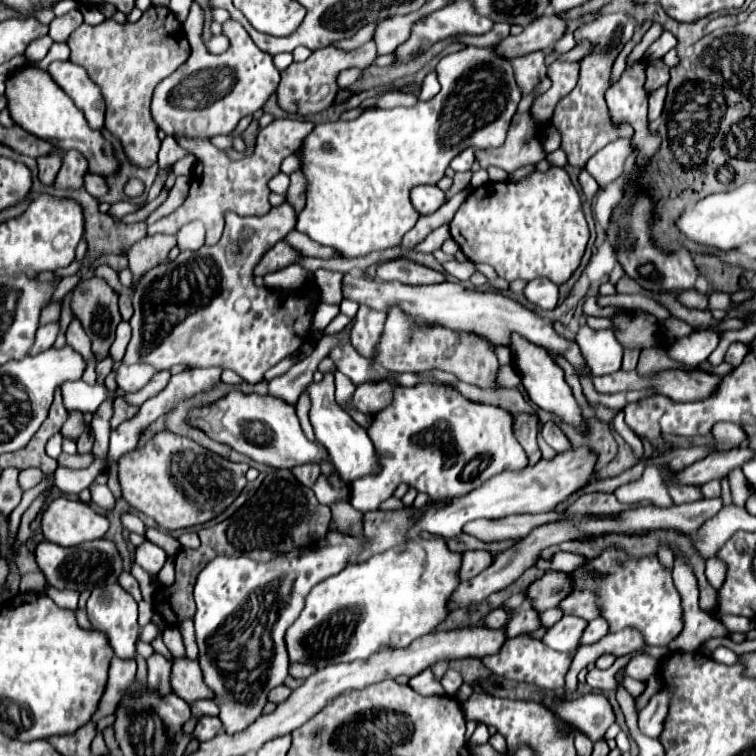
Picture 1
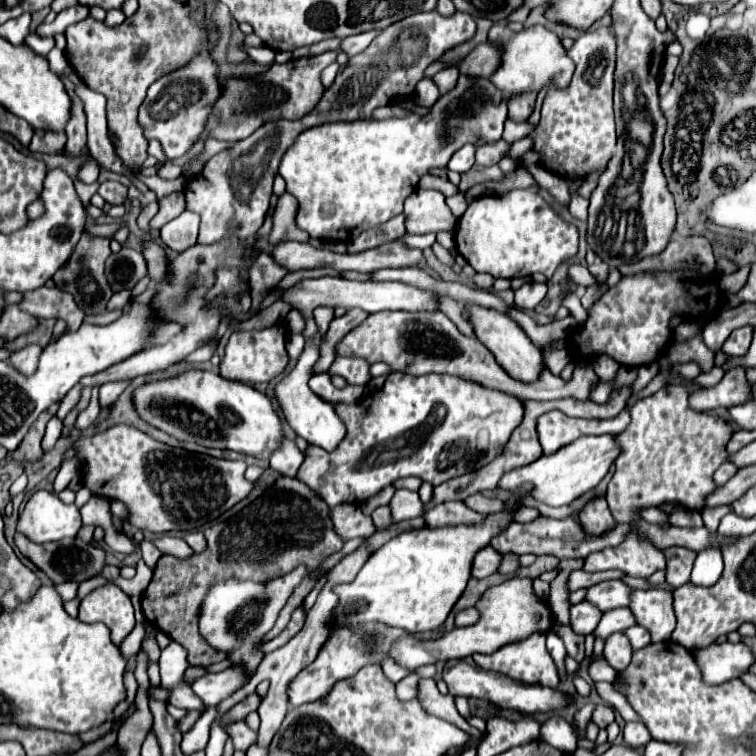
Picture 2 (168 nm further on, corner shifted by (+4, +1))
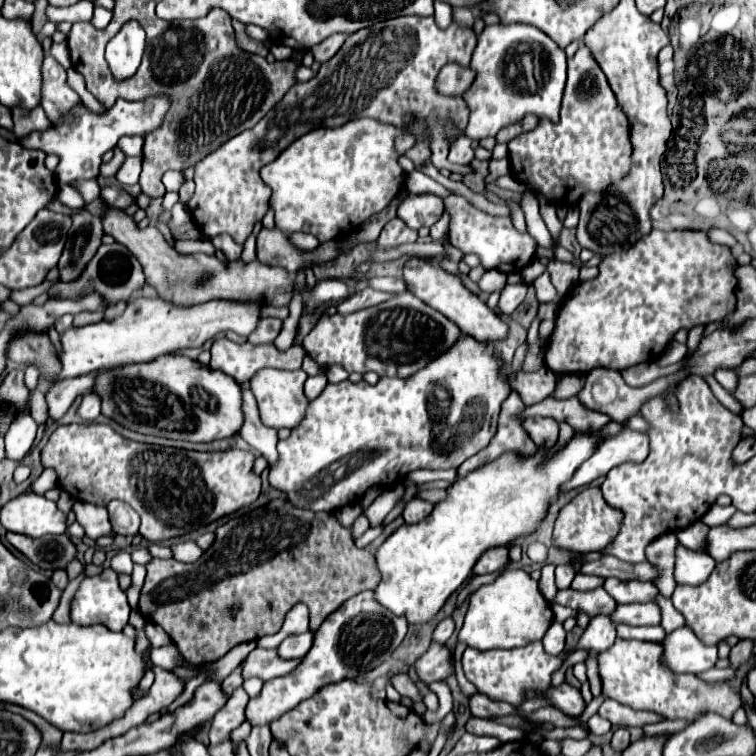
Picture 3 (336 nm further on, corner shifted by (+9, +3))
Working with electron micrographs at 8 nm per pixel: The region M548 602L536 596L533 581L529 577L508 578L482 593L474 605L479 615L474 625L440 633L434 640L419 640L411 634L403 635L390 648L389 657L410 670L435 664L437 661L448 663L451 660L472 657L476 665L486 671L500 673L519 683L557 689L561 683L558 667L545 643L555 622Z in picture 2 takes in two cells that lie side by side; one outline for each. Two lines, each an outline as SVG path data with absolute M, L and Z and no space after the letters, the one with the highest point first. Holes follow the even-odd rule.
M529 577L508 578L500 585L489 587L482 593L474 608L478 611L478 621L472 626L452 629L449 633L440 633L434 640L419 640L411 634L403 635L390 648L389 657L395 659L406 669L416 669L437 661L471 657L474 653L491 654L510 643L527 639L534 633L550 634L555 617L548 600L540 599L533 589L533 581Z
M534 633L527 639L518 641L517 643L510 643L505 647L500 647L498 651L491 654L474 653L471 655L472 659L486 671L494 671L500 673L514 681L529 685L542 685L543 687L550 687L551 689L557 689L559 683L561 683L560 675L558 675L558 667L554 663L554 659L547 651L546 647L547 634Z

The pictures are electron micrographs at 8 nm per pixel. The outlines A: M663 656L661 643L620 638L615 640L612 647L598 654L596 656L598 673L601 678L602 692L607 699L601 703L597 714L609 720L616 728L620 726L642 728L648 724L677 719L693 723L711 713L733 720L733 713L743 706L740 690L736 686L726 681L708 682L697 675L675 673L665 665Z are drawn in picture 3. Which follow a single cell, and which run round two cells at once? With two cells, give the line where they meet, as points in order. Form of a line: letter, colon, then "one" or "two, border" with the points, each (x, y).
A: two, border (607, 699), (611, 698), (639, 710), (655, 712), (664, 719)

